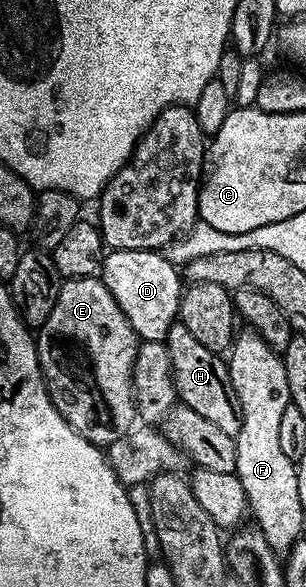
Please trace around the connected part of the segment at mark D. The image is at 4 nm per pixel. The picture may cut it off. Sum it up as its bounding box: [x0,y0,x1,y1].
[100,250,184,341]

